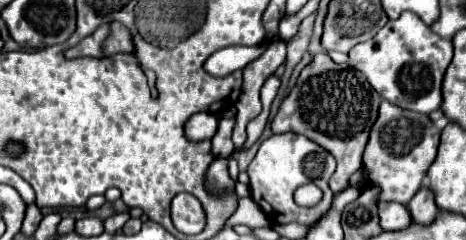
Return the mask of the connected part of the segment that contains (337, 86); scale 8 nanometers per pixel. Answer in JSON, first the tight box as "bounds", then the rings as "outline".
{"bounds":[272,54,380,193],"outline":[[[316,54],[308,66],[302,68],[296,86],[284,98],[278,114],[272,120],[272,132],[296,132],[304,134],[312,142],[326,148],[338,162],[329,181],[333,193],[339,193],[350,186],[350,177],[362,166],[362,152],[368,142],[370,126],[378,116],[380,96],[364,74],[348,64],[332,64],[326,54]]]}

